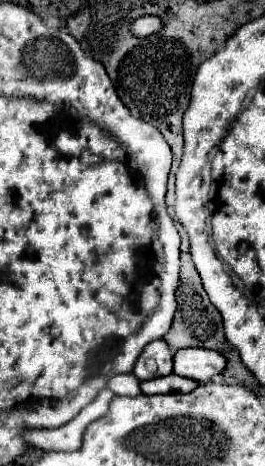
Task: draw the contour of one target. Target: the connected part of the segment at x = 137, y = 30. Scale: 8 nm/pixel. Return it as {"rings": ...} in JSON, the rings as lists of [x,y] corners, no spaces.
{"rings":[[[141,16],[131,26],[131,32],[139,38],[145,38],[145,36],[159,32],[159,30],[161,30],[161,20],[157,20],[157,16]]]}

